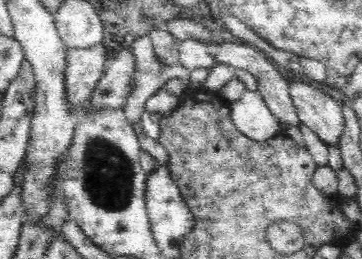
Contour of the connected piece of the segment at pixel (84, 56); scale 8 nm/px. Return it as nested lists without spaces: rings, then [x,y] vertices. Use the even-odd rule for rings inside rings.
[[[103,40],[100,44],[94,44],[90,48],[70,48],[66,53],[67,67],[65,70],[65,79],[67,84],[68,100],[73,104],[72,108],[76,108],[78,104],[82,104],[84,100],[89,100],[94,92],[98,81],[103,77],[103,70],[108,50],[103,46]]]

